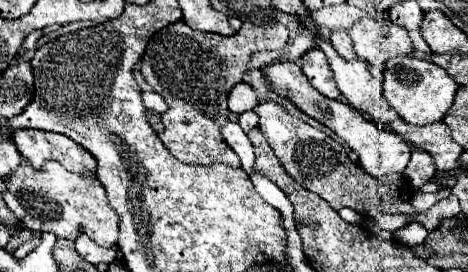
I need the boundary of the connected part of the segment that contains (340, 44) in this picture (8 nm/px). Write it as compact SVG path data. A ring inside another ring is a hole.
M338 30L338 32L332 32L330 34L330 42L334 46L334 50L344 58L344 60L356 60L356 52L352 48L352 40L350 36L346 34L346 30Z

